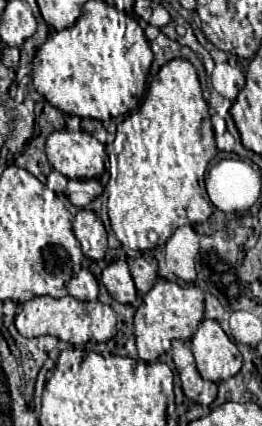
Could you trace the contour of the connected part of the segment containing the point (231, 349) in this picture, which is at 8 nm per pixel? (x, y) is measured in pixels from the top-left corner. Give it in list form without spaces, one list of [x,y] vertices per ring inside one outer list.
[[[201,320],[191,340],[191,350],[201,378],[215,384],[235,376],[243,366],[237,344],[229,340],[217,320]]]

